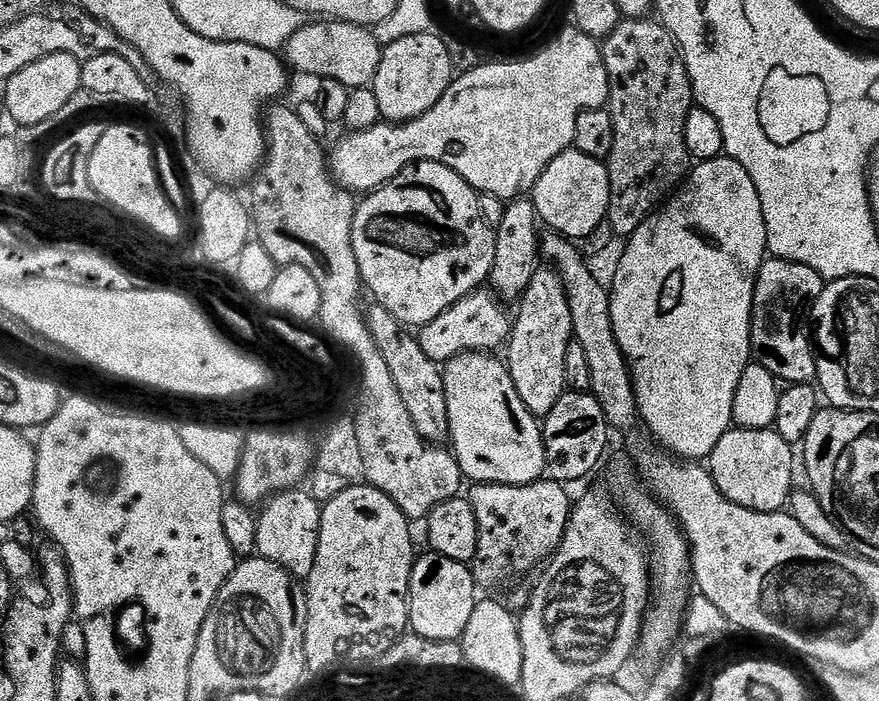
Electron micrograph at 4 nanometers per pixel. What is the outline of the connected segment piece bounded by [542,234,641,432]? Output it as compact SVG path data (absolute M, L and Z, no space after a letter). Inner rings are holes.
M548 234L542 240L542 256L564 282L566 298L570 302L572 315L572 334L575 343L582 346L590 366L591 394L601 404L602 413L608 420L609 429L620 432L632 432L641 423L640 411L636 405L636 395L632 385L632 371L628 369L628 360L622 354L622 346L618 346L618 338L614 334L612 321L612 301L607 287L596 281L594 273L588 269L589 261L585 253L580 252L573 241L565 236Z

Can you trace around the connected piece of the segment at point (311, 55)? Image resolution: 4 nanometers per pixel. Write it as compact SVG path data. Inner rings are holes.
M320 18L305 23L282 49L282 56L289 69L297 68L320 80L334 78L334 82L342 82L342 86L353 89L371 85L372 79L378 74L381 51L382 46L376 41L376 33L371 27Z

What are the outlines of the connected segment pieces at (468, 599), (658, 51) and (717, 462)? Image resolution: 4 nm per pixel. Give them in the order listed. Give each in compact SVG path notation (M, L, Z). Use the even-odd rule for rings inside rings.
M428 550L417 555L408 587L408 623L411 631L431 640L459 641L478 603L478 585L469 565Z
M621 19L619 26L614 30L614 34L610 34L602 41L602 51L604 54L606 74L608 75L608 103L606 107L610 118L614 122L614 148L610 150L606 161L608 177L610 178L610 206L608 207L608 218L606 222L614 229L617 237L627 238L633 236L638 230L638 226L642 226L642 222L649 219L681 187L682 181L690 171L690 157L686 150L686 114L690 114L690 110L694 107L692 83L684 65L684 58L680 54L680 47L676 45L676 39L669 34L667 28L660 23L659 19Z
M729 428L708 455L706 467L718 490L738 506L759 512L779 512L789 507L794 491L792 467L798 460L792 457L793 445L787 444L772 428Z

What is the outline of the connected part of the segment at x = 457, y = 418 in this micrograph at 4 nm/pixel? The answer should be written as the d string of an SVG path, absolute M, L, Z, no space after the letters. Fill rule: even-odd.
M463 352L443 365L450 448L460 464L465 481L506 486L533 484L545 475L547 469L544 429L538 417L526 410L526 402L518 398L518 390L514 386L514 378L510 378L507 363L496 358L486 352Z

